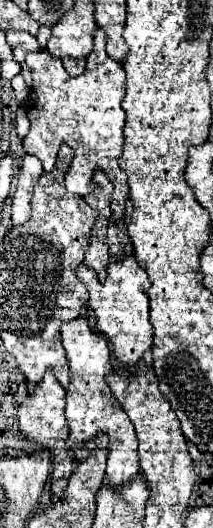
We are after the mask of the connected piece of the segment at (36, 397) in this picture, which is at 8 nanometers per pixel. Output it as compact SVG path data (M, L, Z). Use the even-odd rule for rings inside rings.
M47 370L47 374L43 376L43 380L39 382L39 386L33 388L33 392L25 398L25 402L21 404L21 434L33 442L43 446L45 450L53 452L59 446L65 446L67 434L69 434L69 426L65 420L65 390L59 386L59 382L55 382L55 376L51 374L51 370Z

